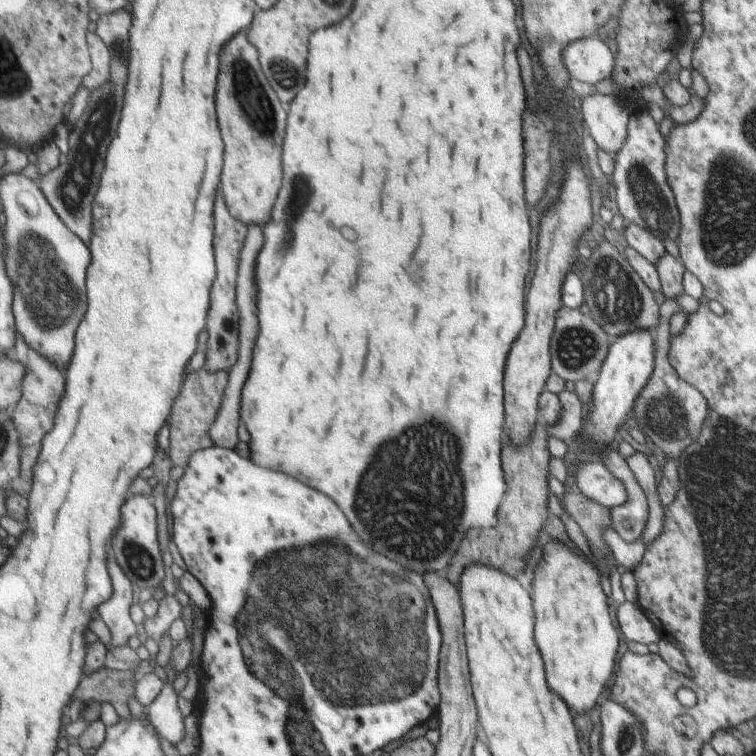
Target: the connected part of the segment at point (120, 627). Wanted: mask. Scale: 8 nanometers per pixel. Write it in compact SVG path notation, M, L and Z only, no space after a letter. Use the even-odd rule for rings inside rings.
M109 554L109 570L113 570L113 582L117 582L117 594L113 594L113 602L105 602L105 606L101 606L99 614L105 620L105 624L109 624L112 635L111 641L107 645L127 645L128 638L136 635L136 623L130 617L130 607L133 605L131 603L132 582L125 578L121 568L113 560L113 554Z

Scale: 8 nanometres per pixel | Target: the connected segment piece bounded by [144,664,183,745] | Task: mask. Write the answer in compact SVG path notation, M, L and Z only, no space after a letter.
M169 664L164 670L167 680L162 684L157 696L145 707L144 712L156 734L174 745L183 735L183 717L175 703L176 694L172 687L174 671Z

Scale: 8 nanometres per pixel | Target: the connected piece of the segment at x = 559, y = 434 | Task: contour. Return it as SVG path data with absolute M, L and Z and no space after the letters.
M565 388L557 394L561 410L557 422L553 426L548 426L549 436L561 440L567 446L575 440L580 432L581 418L583 418L583 410L581 410L580 400L576 397L574 392L569 392Z

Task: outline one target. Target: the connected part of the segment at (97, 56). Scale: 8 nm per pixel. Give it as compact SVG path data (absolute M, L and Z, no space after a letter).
M96 31L88 32L88 45L92 55L92 69L82 84L88 86L92 93L96 88L102 87L111 76L111 54L109 47Z

